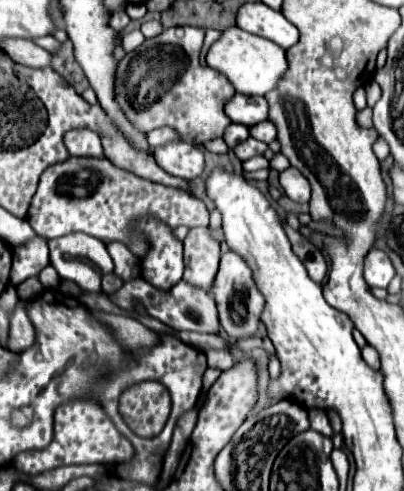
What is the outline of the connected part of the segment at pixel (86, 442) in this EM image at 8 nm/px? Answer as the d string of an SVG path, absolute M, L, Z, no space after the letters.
M82 399L70 401L58 407L54 417L54 441L48 445L46 451L24 451L16 461L16 469L26 475L38 475L62 465L80 465L80 463L120 463L128 461L134 455L130 441L118 433L114 423L102 411L96 401Z

